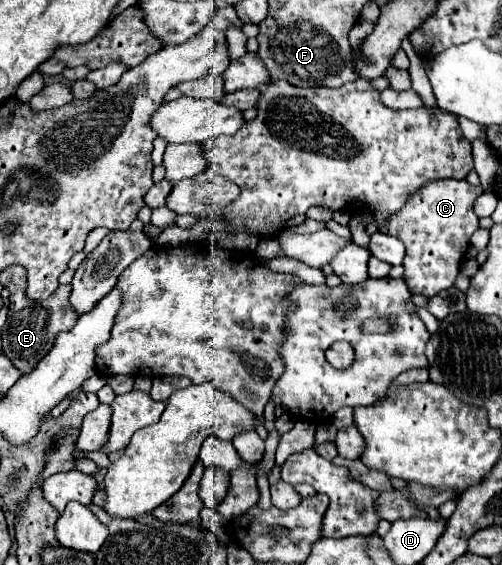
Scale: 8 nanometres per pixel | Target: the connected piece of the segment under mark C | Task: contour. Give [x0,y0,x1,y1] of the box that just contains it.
[381,178,483,298]

